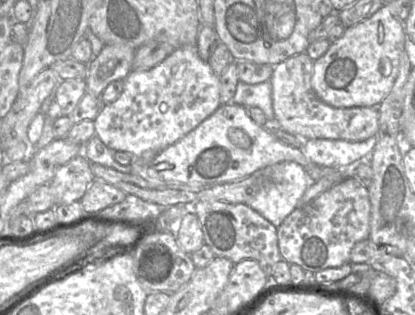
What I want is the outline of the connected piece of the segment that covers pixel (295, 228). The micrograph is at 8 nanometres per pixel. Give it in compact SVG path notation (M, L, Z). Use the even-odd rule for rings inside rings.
M355 177L335 184L302 207L297 207L277 228L279 252L289 264L317 273L350 261L354 245L370 234L371 204L368 189Z

